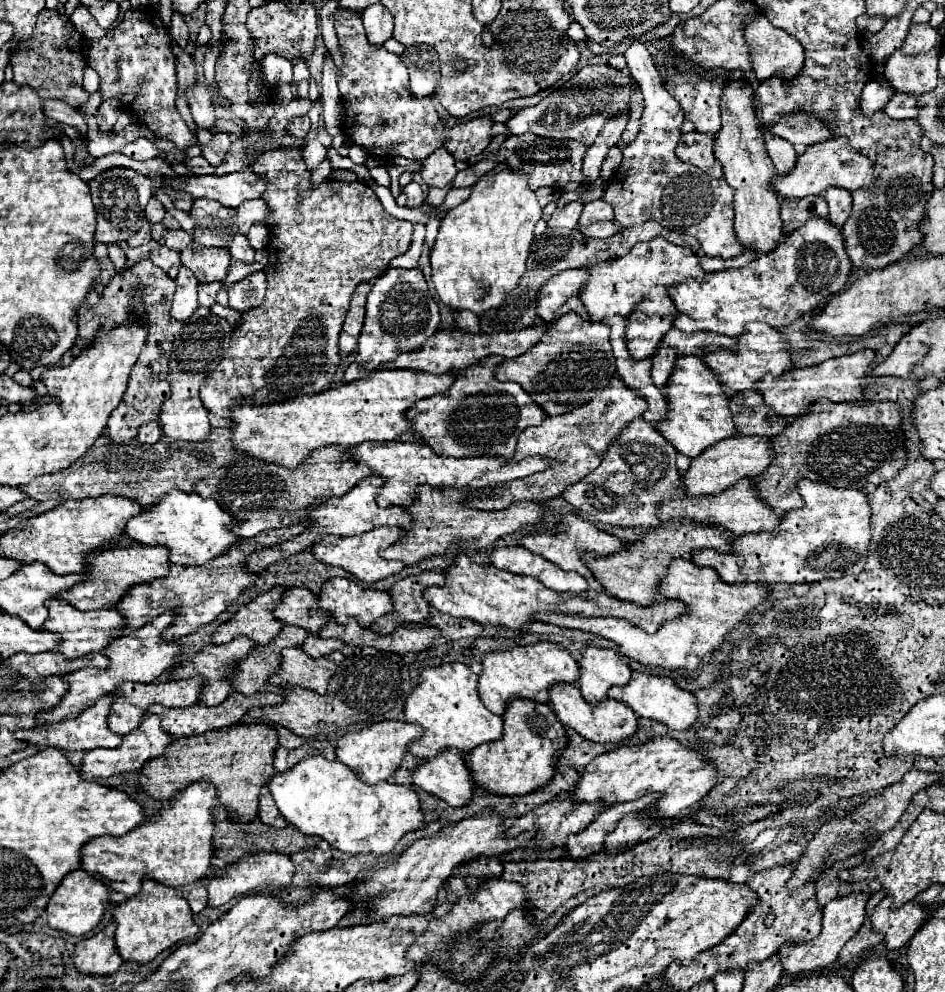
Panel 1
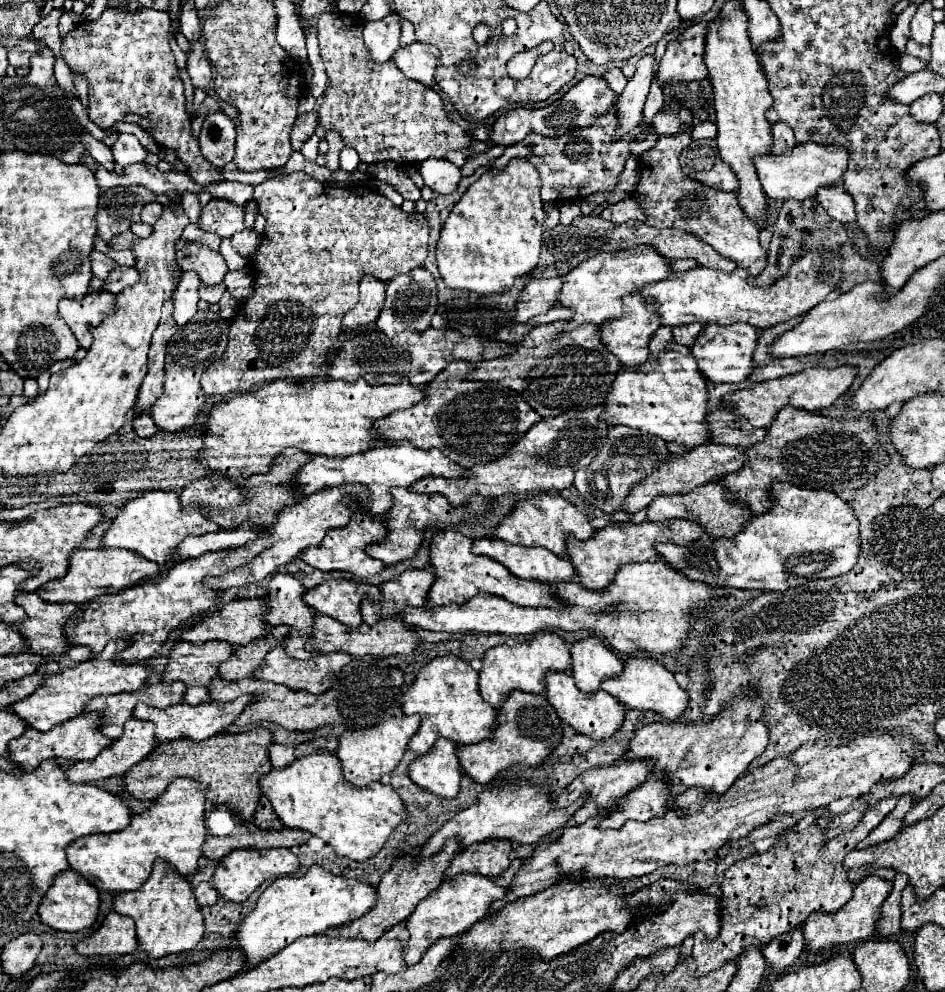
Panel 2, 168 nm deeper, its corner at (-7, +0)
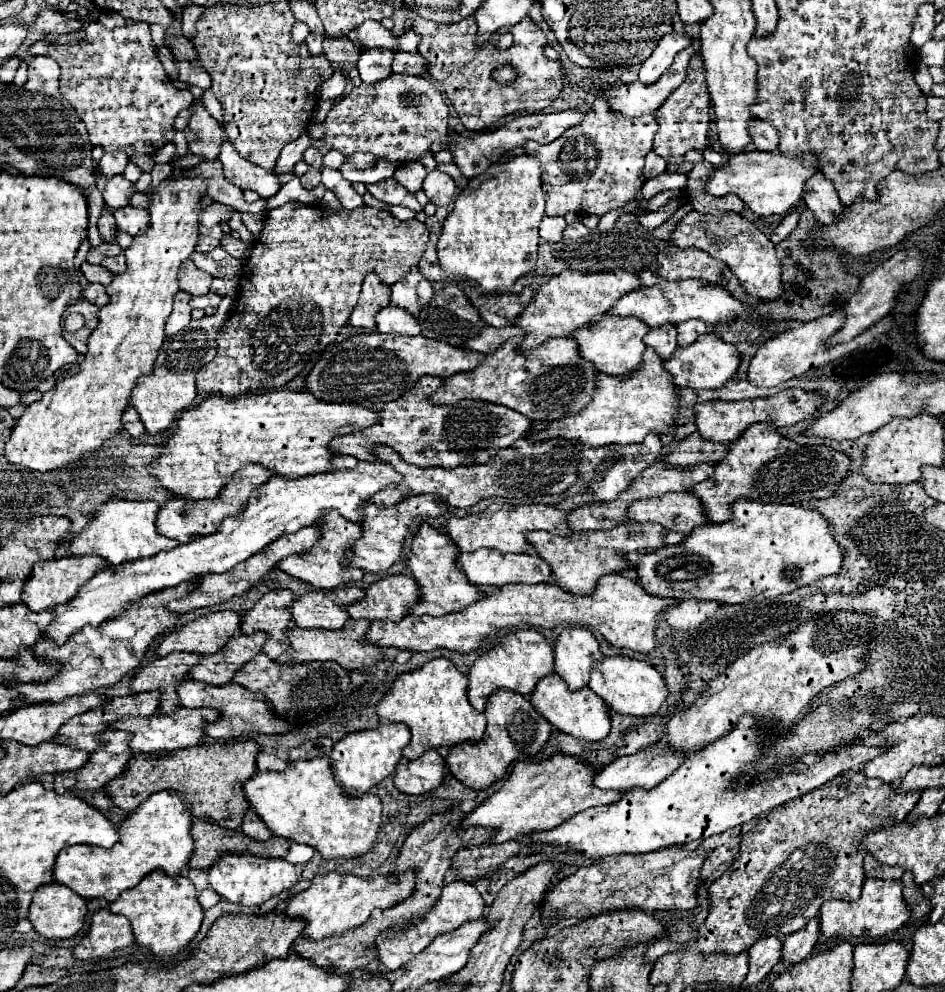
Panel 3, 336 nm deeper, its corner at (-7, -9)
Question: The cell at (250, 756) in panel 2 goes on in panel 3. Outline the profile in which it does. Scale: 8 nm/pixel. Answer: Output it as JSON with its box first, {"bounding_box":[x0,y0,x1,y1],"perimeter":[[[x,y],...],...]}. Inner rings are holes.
{"bounding_box":[104,740,260,828],"perimeter":[[[254,740],[244,742],[218,742],[210,746],[190,746],[168,754],[144,754],[134,752],[128,760],[128,766],[120,776],[110,780],[104,786],[104,792],[112,798],[112,802],[132,812],[140,806],[150,794],[158,790],[174,790],[180,792],[190,804],[190,812],[194,818],[206,818],[210,824],[220,828],[240,828],[240,820],[244,812],[250,808],[242,784],[256,774],[256,756],[260,746]]]}

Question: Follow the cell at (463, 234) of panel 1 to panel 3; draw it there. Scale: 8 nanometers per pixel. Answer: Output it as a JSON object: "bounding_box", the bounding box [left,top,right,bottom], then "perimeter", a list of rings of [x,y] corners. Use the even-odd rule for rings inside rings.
{"bounding_box":[438,156,544,294],"perimeter":[[[514,156],[492,164],[486,172],[472,178],[458,194],[454,210],[448,214],[438,240],[438,260],[444,272],[454,278],[480,286],[486,294],[510,292],[516,280],[534,268],[538,252],[538,226],[544,218],[544,192],[540,186],[540,162],[536,156]]]}

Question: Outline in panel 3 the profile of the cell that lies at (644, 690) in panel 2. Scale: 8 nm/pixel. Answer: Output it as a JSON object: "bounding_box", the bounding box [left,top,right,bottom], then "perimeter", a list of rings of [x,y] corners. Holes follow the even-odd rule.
{"bounding_box":[588,656,668,716],"perimeter":[[[604,656],[600,662],[594,664],[588,686],[612,710],[628,716],[652,716],[668,696],[664,678],[650,664],[628,656]]]}

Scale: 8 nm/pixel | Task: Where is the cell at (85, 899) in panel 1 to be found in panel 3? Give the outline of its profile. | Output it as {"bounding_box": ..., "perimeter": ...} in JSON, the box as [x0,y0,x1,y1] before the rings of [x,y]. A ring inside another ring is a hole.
{"bounding_box":[28,882,86,940],"perimeter":[[[54,882],[40,886],[34,892],[28,920],[40,936],[62,940],[72,938],[82,930],[86,912],[84,898]]]}

